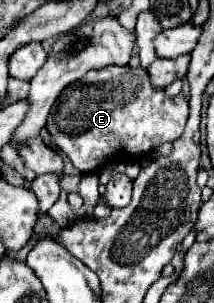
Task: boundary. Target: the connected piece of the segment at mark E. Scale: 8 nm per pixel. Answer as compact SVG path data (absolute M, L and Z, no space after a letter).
M106 66L102 70L90 70L80 80L68 84L54 106L50 108L46 128L52 136L52 142L72 160L72 164L82 172L98 170L104 164L114 162L126 162L128 154L124 146L136 146L136 161L138 157L152 151L151 147L158 147L164 142L174 142L182 136L184 126L188 120L188 100L178 94L174 98L168 98L164 92L156 92L150 86L148 72L142 68L130 68L130 66Z

